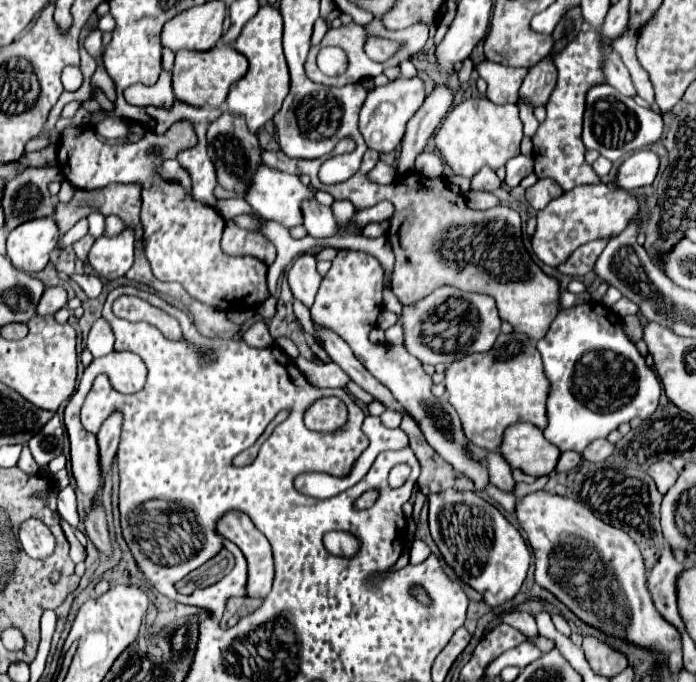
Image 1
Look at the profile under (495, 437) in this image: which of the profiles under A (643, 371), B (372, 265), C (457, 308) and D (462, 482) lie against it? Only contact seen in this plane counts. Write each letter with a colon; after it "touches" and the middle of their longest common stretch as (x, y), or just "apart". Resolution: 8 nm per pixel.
A: touches (547, 381)
B: touches (458, 416)
C: touches (476, 352)
D: apart

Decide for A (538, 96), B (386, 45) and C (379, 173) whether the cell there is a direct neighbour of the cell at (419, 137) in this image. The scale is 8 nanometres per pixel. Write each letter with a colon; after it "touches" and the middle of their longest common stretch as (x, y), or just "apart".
A: apart
B: apart
C: touches (397, 169)

